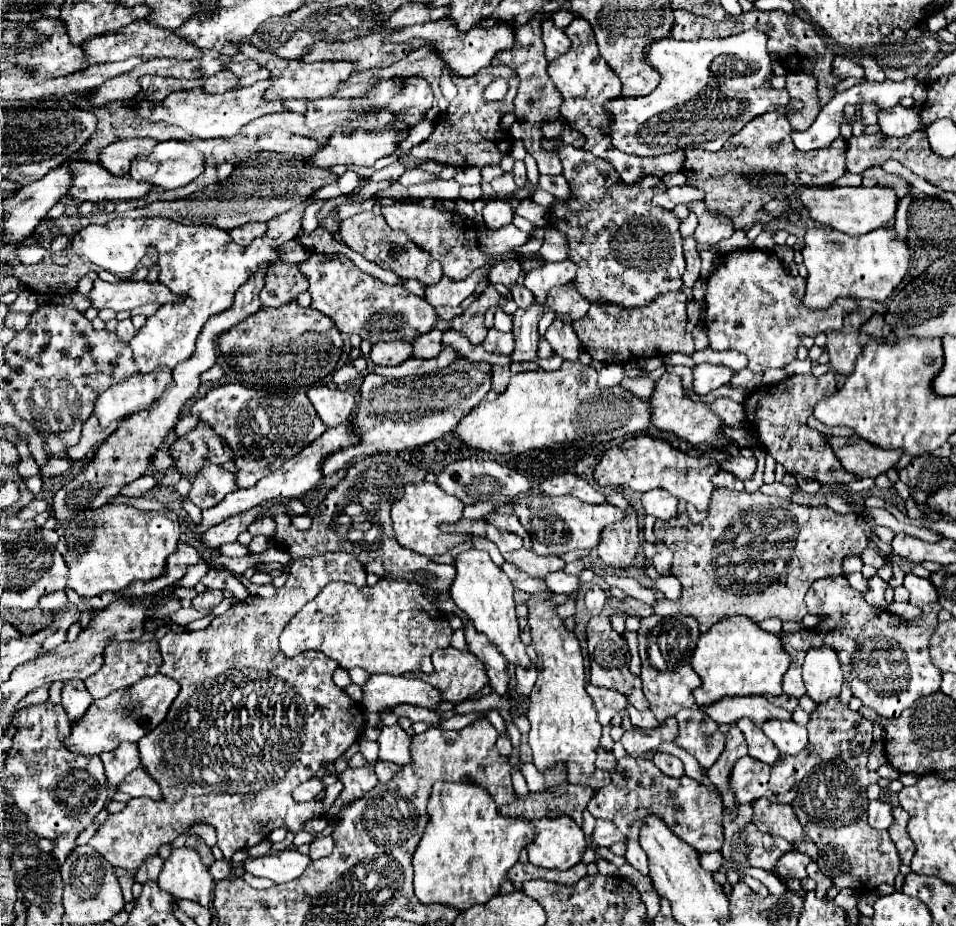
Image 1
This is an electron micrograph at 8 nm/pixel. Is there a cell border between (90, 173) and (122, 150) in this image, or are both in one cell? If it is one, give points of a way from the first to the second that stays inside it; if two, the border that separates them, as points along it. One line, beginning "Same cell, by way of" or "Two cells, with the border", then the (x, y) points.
Two cells, with the border (99, 163), (104, 168), (106, 168), (106, 170), (111, 171), (111, 173), (115, 174), (116, 176), (128, 175)

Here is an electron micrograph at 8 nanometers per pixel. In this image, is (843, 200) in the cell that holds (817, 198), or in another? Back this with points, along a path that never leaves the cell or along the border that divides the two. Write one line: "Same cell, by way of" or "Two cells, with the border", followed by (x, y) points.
Same cell, by way of (830, 201)

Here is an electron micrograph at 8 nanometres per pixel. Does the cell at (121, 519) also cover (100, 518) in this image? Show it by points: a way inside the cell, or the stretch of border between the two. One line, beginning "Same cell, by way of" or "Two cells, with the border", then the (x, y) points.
Same cell, by way of (110, 520)

